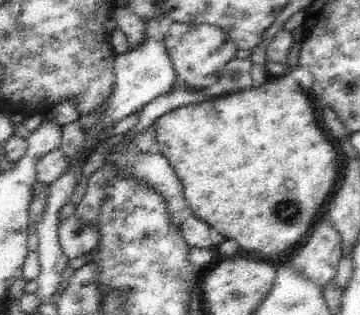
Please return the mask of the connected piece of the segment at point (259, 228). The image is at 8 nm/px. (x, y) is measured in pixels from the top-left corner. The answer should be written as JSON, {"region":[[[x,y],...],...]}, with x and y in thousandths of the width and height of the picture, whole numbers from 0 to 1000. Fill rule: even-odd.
{"region":[[[789,235],[753,244],[747,260],[719,279],[700,276],[692,286],[642,298],[642,305],[589,308],[586,317],[558,330],[528,330],[486,346],[436,384],[436,473],[458,502],[469,505],[475,527],[503,565],[519,635],[539,679],[558,698],[586,711],[597,730],[608,730],[608,740],[625,749],[628,759],[661,762],[678,800],[725,800],[725,806],[742,806],[742,813],[775,813],[775,806],[792,806],[792,800],[814,794],[831,775],[842,781],[842,762],[856,756],[853,730],[864,724],[864,711],[875,698],[875,679],[886,673],[886,660],[897,660],[903,635],[914,629],[914,616],[925,610],[925,597],[936,584],[947,508],[942,508],[942,489],[936,489],[931,463],[914,451],[914,438],[897,419],[897,400],[886,394],[886,381],[875,368],[875,343],[864,337],[869,324],[853,305],[853,289],[814,235]]]}

